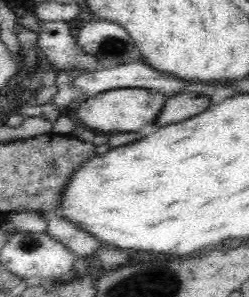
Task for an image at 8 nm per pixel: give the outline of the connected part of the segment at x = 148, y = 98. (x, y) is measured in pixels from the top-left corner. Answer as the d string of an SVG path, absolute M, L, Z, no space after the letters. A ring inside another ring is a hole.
M111 89L109 93L99 93L81 102L77 117L83 122L85 128L103 131L103 133L107 131L148 131L154 128L157 116L165 102L161 93L147 91L147 89Z

